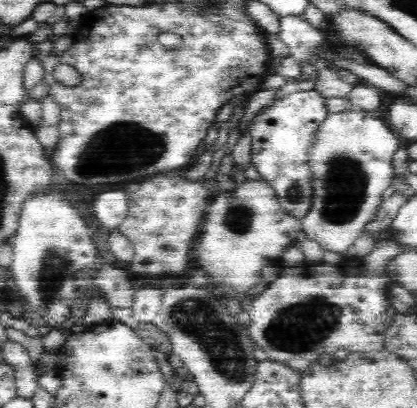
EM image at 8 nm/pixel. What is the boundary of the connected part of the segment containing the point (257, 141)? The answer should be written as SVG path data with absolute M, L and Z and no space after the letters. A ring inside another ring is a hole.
M315 89L298 90L287 93L270 107L262 109L248 126L251 134L251 163L269 186L273 187L280 205L295 218L302 219L313 202L313 175L309 170L306 155L309 154L317 130L327 114L327 99L321 93Z

